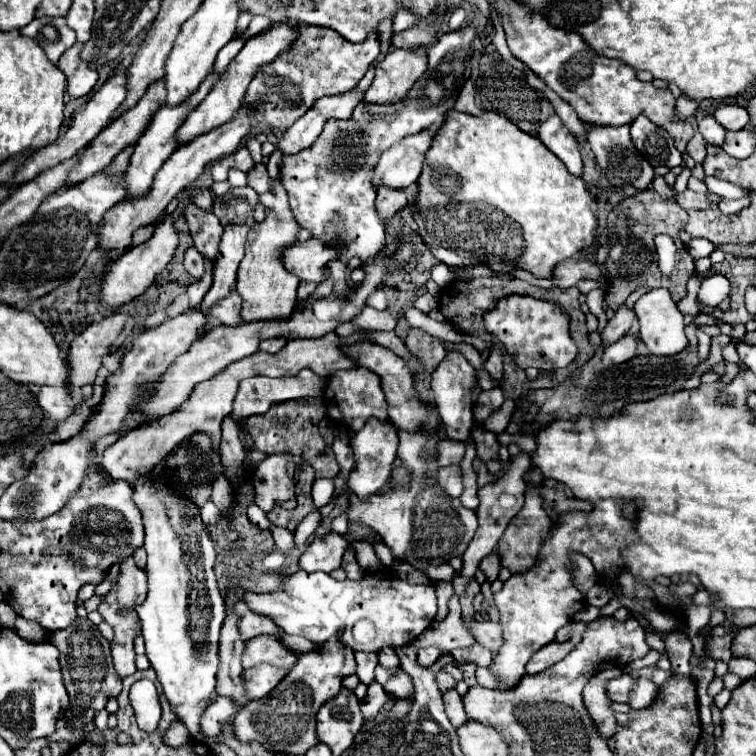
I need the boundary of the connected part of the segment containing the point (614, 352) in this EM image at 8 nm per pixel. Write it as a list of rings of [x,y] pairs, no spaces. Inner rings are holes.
[[[629,334],[629,336],[623,336],[623,338],[619,338],[617,342],[613,342],[611,346],[605,348],[603,362],[605,362],[607,366],[611,366],[611,364],[621,364],[621,362],[631,360],[635,354],[637,354],[637,336]]]

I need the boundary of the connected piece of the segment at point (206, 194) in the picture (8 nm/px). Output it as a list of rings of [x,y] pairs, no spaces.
[[[195,188],[193,192],[199,192],[199,194],[193,198],[193,202],[195,202],[201,210],[209,210],[209,208],[211,208],[211,192],[209,192],[207,188]]]

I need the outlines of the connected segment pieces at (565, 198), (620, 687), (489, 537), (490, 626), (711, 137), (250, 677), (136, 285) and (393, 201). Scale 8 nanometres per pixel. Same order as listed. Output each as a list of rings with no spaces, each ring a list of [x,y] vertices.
[[[451,110],[445,116],[445,124],[443,128],[435,134],[433,146],[427,150],[425,154],[425,166],[423,172],[417,180],[419,192],[417,192],[417,214],[415,214],[415,222],[419,226],[419,234],[423,236],[425,244],[431,248],[431,252],[447,266],[451,268],[463,268],[463,266],[487,266],[493,272],[513,272],[513,270],[529,270],[531,274],[539,276],[539,278],[551,278],[553,270],[559,262],[563,262],[565,258],[571,258],[575,254],[579,254],[583,248],[589,248],[595,244],[595,236],[597,236],[597,200],[591,194],[591,186],[579,178],[573,176],[565,170],[565,164],[553,156],[547,146],[543,142],[539,142],[539,138],[529,136],[527,132],[521,132],[517,126],[513,126],[513,122],[509,122],[505,116],[501,114],[493,114],[493,112],[485,112],[483,116],[469,116],[463,112],[455,112]]]
[[[627,674],[609,680],[609,698],[613,702],[627,704],[629,702],[629,692],[631,692],[633,684],[635,684],[635,680],[631,676],[627,676]]]
[[[519,452],[519,454],[513,458],[513,462],[511,462],[509,470],[505,472],[505,476],[503,476],[497,484],[487,484],[487,486],[481,488],[481,492],[479,492],[481,504],[479,504],[479,508],[477,508],[479,528],[477,528],[477,532],[475,532],[469,548],[467,548],[465,554],[461,556],[461,560],[463,560],[461,570],[453,576],[453,588],[455,588],[455,594],[457,594],[457,596],[463,596],[463,594],[465,594],[469,582],[473,580],[473,574],[477,572],[477,566],[479,566],[481,558],[485,558],[487,554],[491,554],[491,552],[495,550],[495,546],[497,546],[501,534],[505,532],[507,524],[509,524],[511,518],[521,510],[521,506],[523,506],[523,494],[525,494],[525,490],[527,490],[527,482],[523,480],[523,474],[525,474],[529,468],[531,468],[529,454]]]
[[[467,622],[465,628],[471,630],[471,634],[477,638],[477,642],[481,642],[485,648],[489,648],[493,654],[497,650],[501,650],[501,646],[505,644],[503,640],[503,628],[499,622]]]
[[[707,116],[705,120],[699,122],[699,132],[703,134],[705,142],[709,142],[709,144],[713,144],[713,146],[723,146],[723,142],[725,142],[725,132],[727,132],[727,130],[725,130],[721,124],[717,124],[717,122],[713,120],[713,116]]]
[[[261,664],[255,666],[253,670],[243,670],[243,682],[245,682],[245,690],[247,690],[247,698],[249,700],[259,700],[263,696],[267,696],[287,674],[285,668],[277,668],[271,664]]]
[[[171,214],[165,216],[161,222],[155,224],[153,236],[145,244],[129,248],[123,256],[119,256],[111,264],[109,272],[103,276],[103,286],[101,286],[101,298],[103,298],[103,304],[107,308],[117,310],[121,304],[125,304],[131,298],[143,294],[153,284],[155,276],[165,270],[165,266],[173,258],[173,254],[177,250],[177,242],[179,242],[179,230],[177,230],[175,222],[177,222],[175,216],[171,216]]]
[[[389,186],[377,188],[377,212],[381,214],[383,220],[391,218],[399,210],[403,210],[407,204],[409,204],[407,190],[395,190]]]

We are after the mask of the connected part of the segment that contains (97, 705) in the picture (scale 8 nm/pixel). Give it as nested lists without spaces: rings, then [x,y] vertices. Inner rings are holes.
[[[85,618],[75,620],[65,630],[57,630],[51,634],[51,644],[59,650],[59,664],[65,688],[69,692],[71,706],[63,712],[57,732],[53,734],[55,740],[65,740],[71,746],[79,744],[79,732],[87,722],[93,720],[95,712],[103,710],[107,704],[107,696],[119,696],[121,692],[121,678],[113,666],[111,658],[111,642],[101,636],[97,626]],[[81,722],[81,726],[77,726]]]

